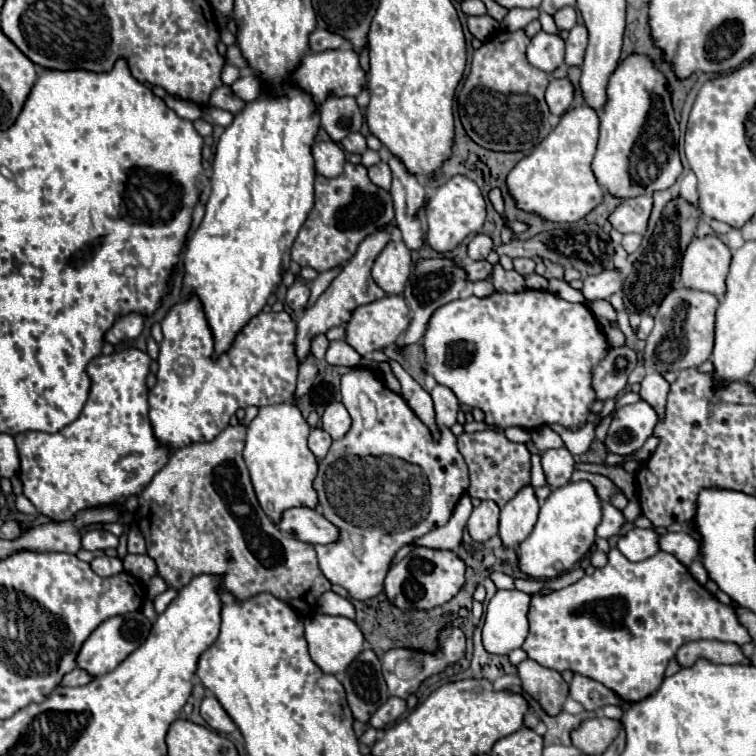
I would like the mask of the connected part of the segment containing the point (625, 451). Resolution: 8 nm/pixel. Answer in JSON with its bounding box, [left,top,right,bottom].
[604,401,658,455]

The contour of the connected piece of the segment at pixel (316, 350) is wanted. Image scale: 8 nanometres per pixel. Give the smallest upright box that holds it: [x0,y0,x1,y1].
[312,335,330,361]

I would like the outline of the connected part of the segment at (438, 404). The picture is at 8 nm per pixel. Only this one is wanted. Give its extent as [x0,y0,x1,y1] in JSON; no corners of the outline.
[430,385,458,427]

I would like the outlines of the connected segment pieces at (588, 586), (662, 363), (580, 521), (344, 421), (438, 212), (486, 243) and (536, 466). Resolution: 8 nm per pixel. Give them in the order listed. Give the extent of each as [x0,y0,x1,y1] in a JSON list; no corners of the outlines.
[[522,549,752,703],[644,287,718,373],[518,481,600,581],[322,403,350,439],[426,175,486,253],[468,233,494,259],[532,455,546,487]]

